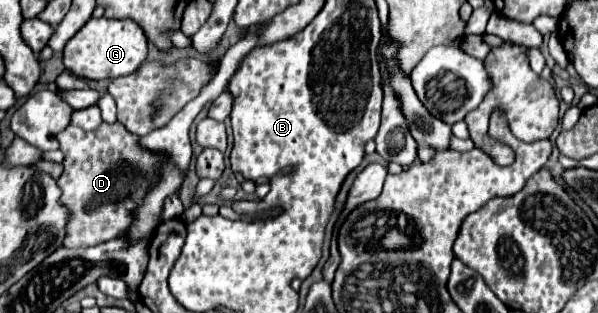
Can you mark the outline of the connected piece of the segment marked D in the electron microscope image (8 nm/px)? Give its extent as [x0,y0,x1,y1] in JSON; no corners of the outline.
[58,121,164,247]

